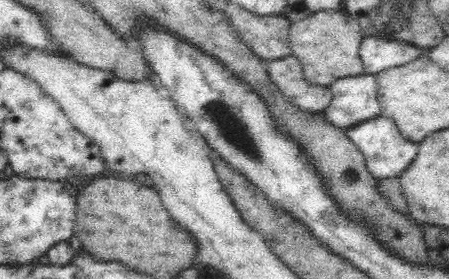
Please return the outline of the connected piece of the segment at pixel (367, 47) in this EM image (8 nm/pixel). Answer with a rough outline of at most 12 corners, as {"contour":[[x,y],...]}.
{"contour":[[364,36],[368,75],[406,65],[426,53],[411,43]]}

